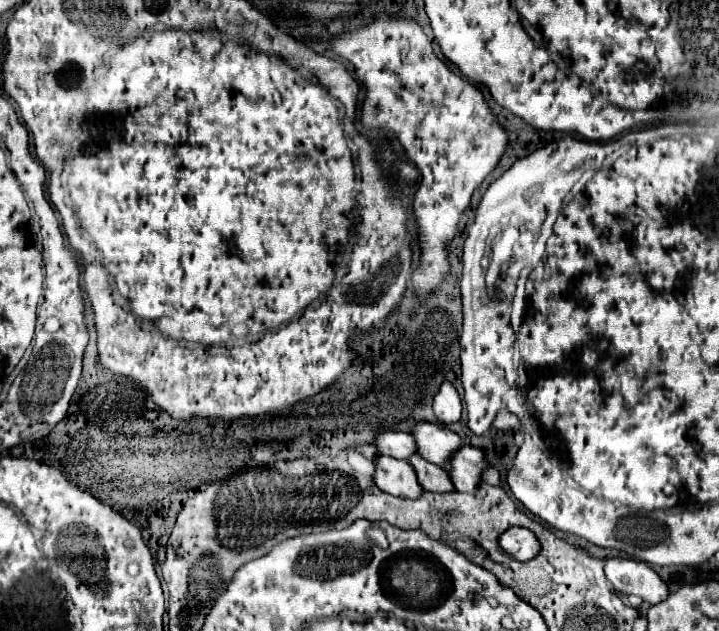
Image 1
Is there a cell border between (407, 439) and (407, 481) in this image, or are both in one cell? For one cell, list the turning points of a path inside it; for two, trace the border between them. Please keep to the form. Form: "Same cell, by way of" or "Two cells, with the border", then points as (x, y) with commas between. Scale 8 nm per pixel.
Two cells, with the border (380, 455), (389, 456), (403, 461), (408, 461)

